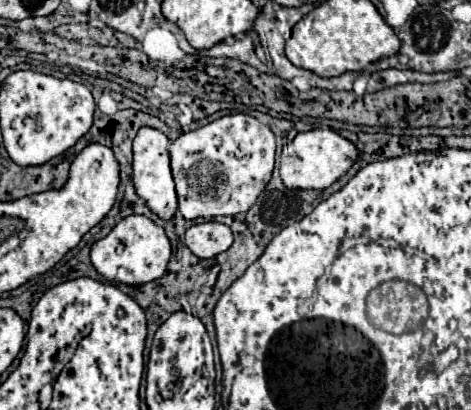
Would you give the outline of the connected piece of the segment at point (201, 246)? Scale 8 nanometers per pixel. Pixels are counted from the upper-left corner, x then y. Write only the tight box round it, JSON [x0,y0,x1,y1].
[186,222,232,258]

